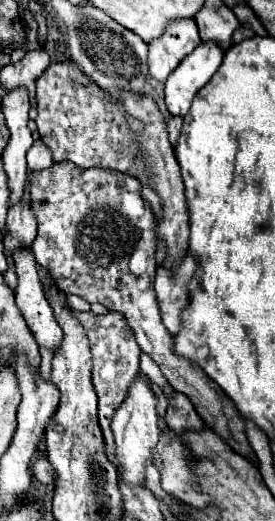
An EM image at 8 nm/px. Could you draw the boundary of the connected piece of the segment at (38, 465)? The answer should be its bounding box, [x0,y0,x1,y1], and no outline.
[30,456,58,486]

